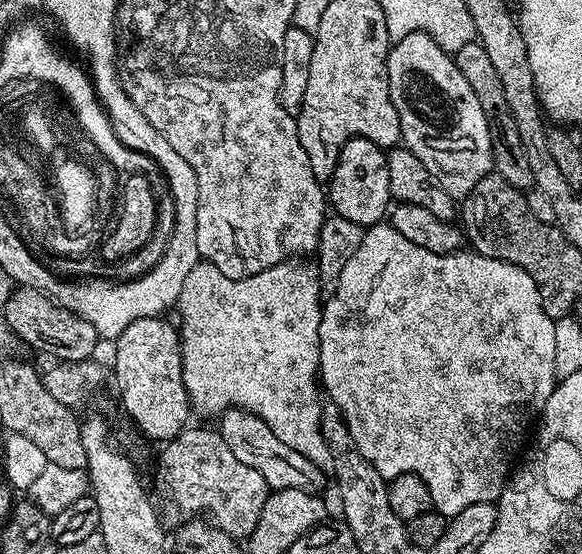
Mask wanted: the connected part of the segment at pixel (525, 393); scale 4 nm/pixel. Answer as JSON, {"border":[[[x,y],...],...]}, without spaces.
{"border":[[[380,222],[368,227],[363,233],[361,246],[357,254],[349,258],[345,270],[334,292],[326,297],[323,305],[323,321],[319,331],[319,378],[324,393],[331,395],[330,403],[338,408],[339,415],[349,430],[355,451],[361,453],[386,481],[391,481],[401,474],[415,474],[429,486],[429,498],[434,511],[444,518],[461,514],[469,506],[489,504],[498,501],[499,495],[509,479],[513,463],[511,459],[527,432],[527,427],[540,419],[549,394],[553,394],[557,383],[553,353],[557,350],[555,321],[545,314],[541,306],[541,294],[537,294],[537,285],[525,270],[513,266],[504,260],[494,260],[480,256],[474,250],[457,252],[434,252],[425,250],[397,234],[390,223]]]}

